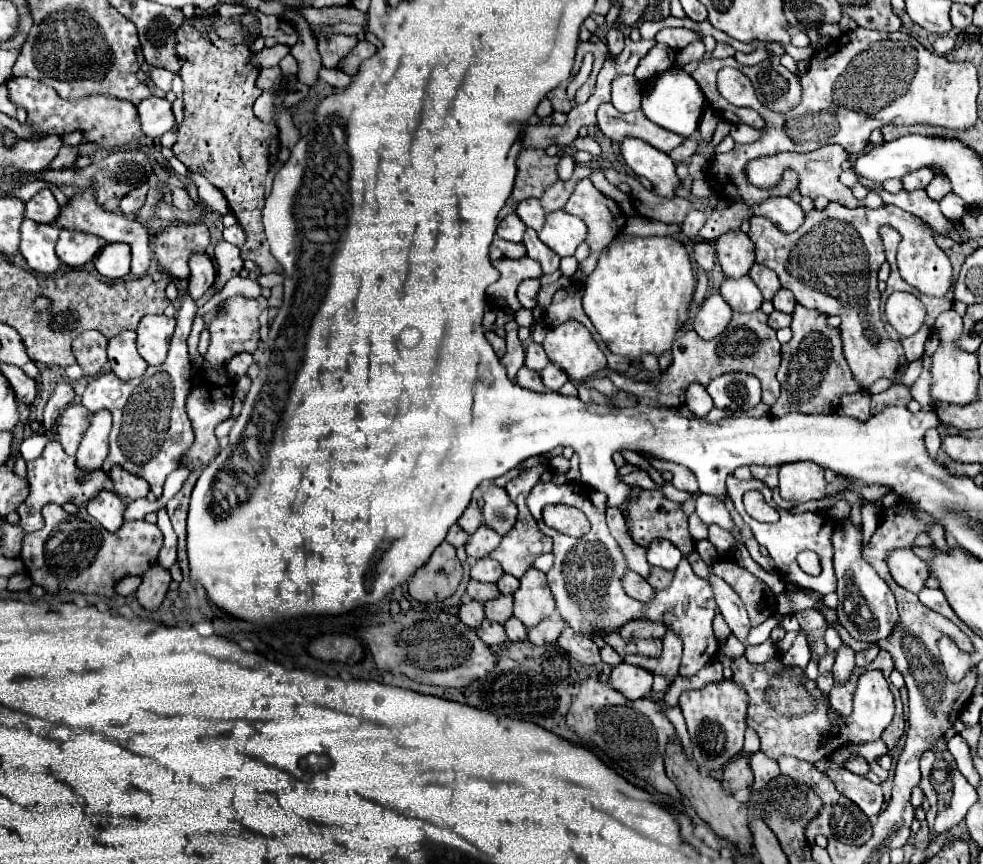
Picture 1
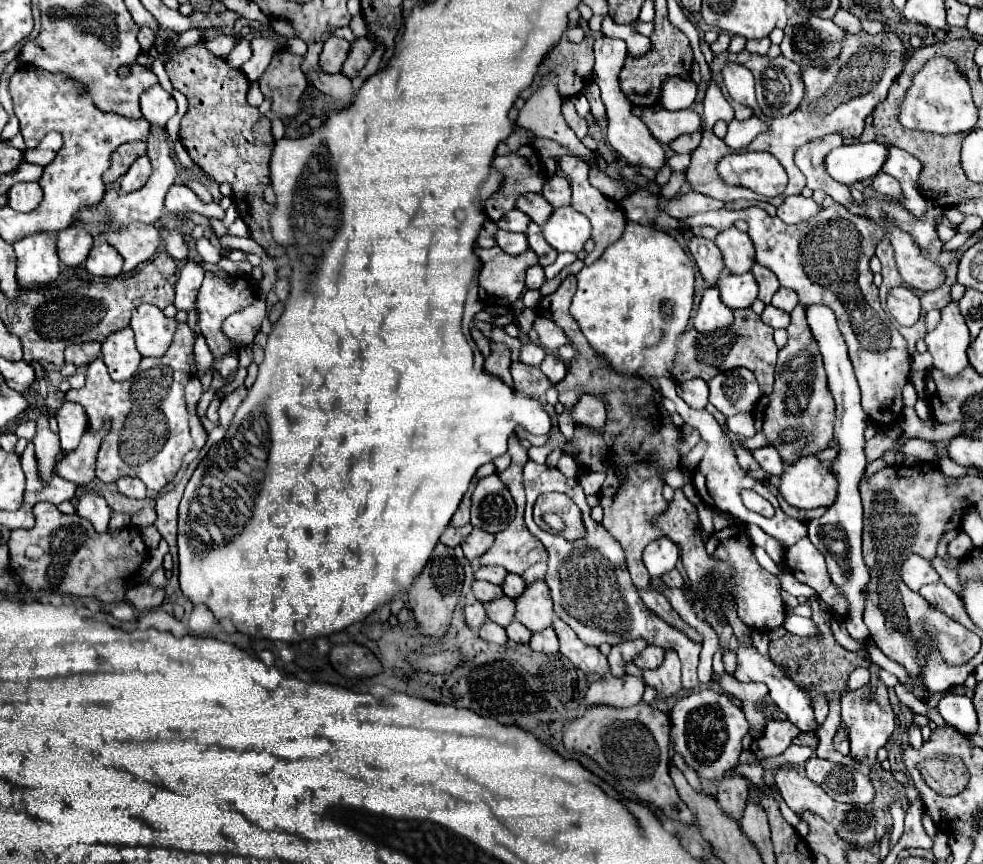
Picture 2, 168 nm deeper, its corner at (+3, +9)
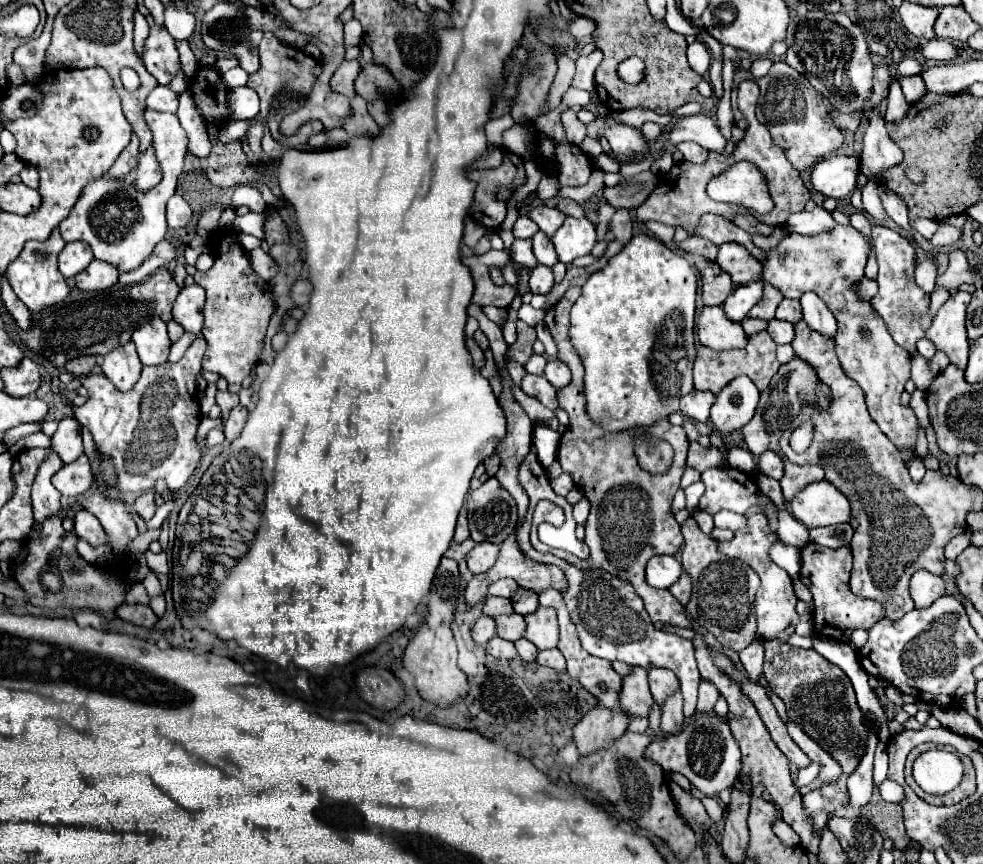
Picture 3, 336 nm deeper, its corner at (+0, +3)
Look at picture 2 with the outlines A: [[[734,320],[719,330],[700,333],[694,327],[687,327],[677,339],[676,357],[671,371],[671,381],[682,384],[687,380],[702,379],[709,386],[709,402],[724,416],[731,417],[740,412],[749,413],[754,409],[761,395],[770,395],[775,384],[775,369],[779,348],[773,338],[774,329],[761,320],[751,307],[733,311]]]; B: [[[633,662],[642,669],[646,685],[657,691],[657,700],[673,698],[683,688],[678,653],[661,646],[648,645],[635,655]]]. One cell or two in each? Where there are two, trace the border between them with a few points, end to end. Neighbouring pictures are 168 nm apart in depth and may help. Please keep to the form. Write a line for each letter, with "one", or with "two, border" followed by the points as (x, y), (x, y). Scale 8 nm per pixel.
A: two, border (707, 383), (719, 371), (744, 366), (755, 376), (761, 394)
B: two, border (665, 649), (662, 661), (658, 665), (654, 668), (642, 669)

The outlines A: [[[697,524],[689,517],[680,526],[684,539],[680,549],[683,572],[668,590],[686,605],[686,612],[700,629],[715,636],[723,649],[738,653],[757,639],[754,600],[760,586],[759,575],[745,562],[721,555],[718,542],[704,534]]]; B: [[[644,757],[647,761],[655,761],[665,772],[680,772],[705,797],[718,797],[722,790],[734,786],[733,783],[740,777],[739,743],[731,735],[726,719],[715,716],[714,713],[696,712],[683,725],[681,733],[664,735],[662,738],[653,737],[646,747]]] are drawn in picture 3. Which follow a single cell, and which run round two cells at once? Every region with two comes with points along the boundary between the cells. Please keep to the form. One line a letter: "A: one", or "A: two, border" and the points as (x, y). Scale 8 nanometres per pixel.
A: two, border (683, 571), (691, 580), (691, 592), (686, 604)
B: one

